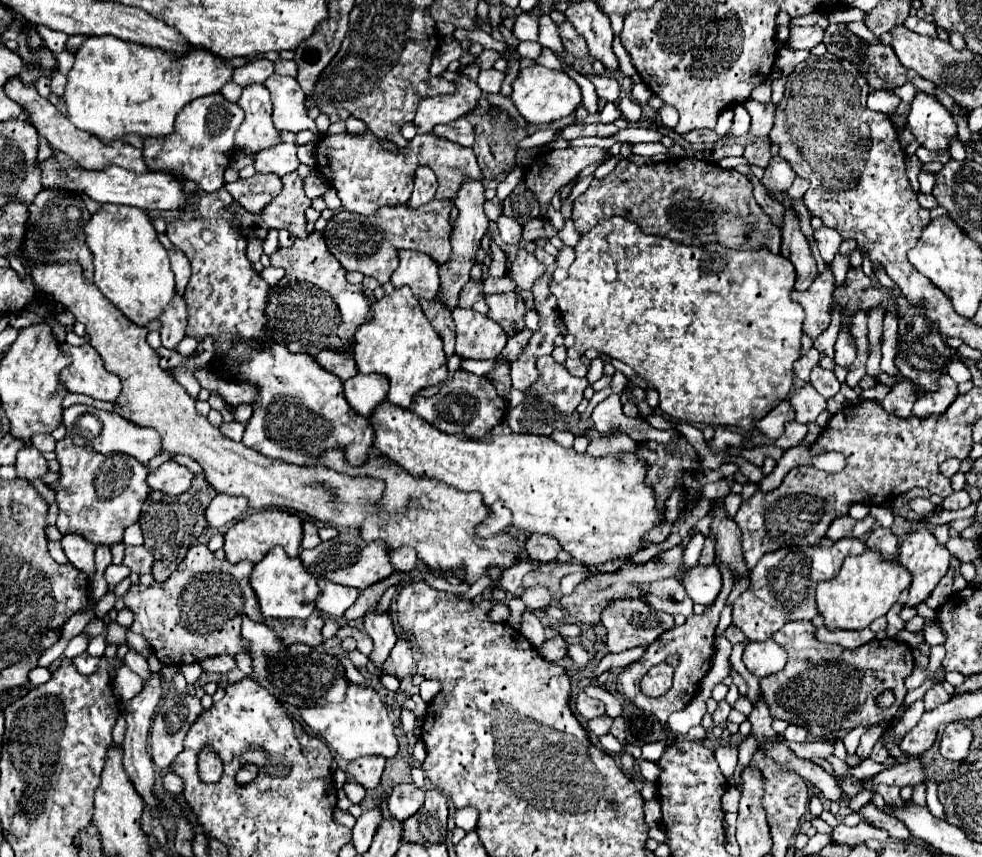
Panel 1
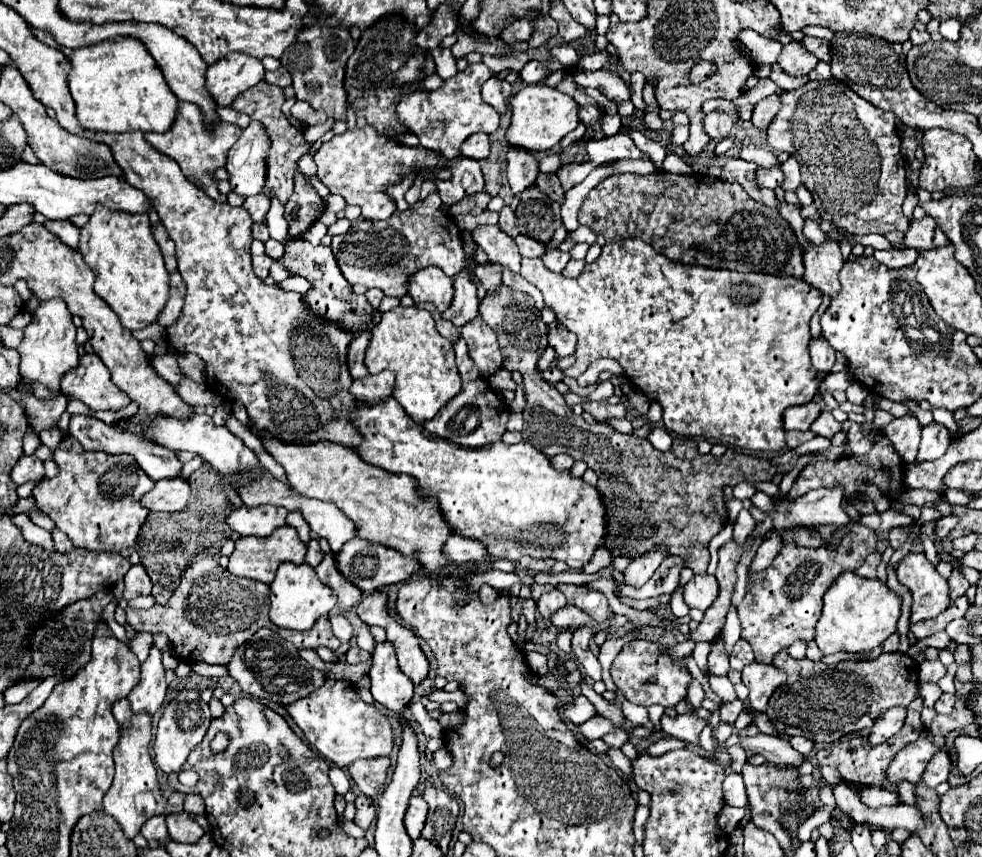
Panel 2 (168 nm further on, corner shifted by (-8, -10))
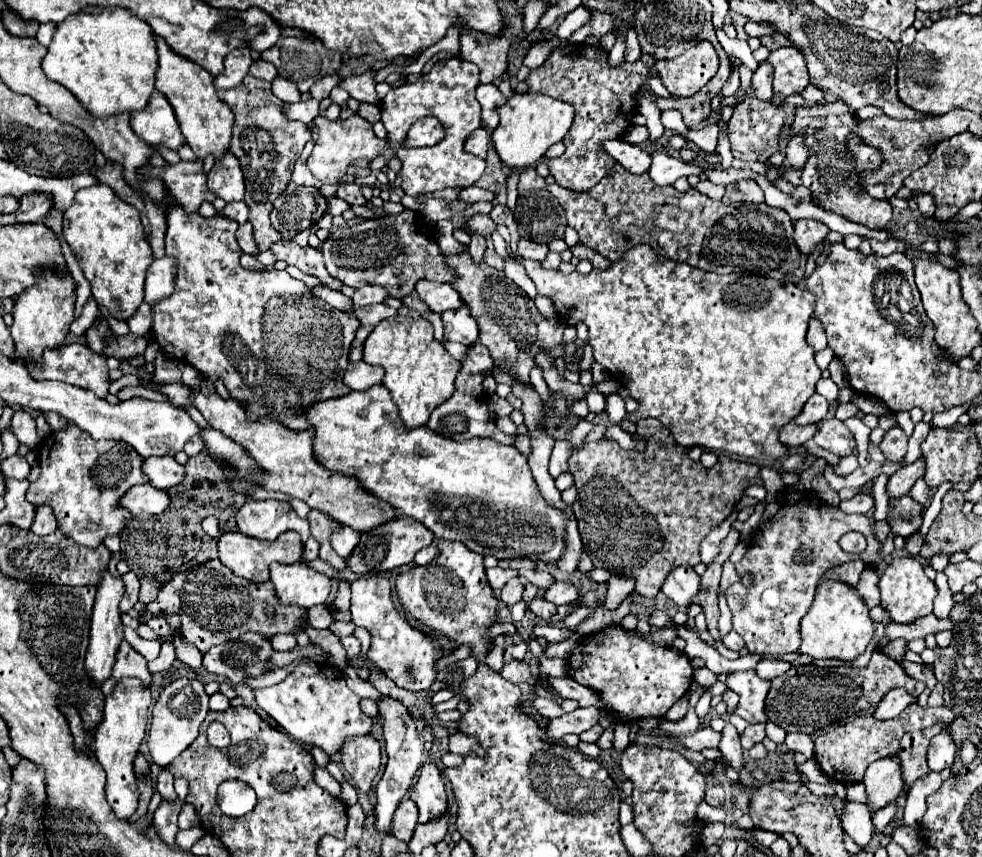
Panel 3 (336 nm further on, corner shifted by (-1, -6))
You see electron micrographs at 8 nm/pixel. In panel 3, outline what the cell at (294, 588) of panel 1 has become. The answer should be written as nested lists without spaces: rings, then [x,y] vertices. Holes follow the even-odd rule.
[[[299,561],[291,565],[273,563],[269,569],[279,603],[311,609],[327,601],[331,591],[331,579],[327,575]]]

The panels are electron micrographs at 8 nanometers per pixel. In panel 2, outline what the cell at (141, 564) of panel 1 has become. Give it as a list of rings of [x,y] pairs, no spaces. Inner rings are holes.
[[[132,565],[130,571],[124,577],[124,583],[126,583],[126,589],[124,589],[124,599],[126,601],[130,601],[138,595],[150,595],[152,583],[150,583],[150,577],[146,575],[142,565]]]

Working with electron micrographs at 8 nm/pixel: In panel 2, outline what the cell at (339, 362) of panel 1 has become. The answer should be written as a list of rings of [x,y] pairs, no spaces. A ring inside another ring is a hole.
[[[362,331],[360,335],[354,337],[354,343],[350,343],[348,351],[348,369],[354,379],[362,379],[368,375],[368,369],[364,365],[364,353],[370,343],[370,331]]]

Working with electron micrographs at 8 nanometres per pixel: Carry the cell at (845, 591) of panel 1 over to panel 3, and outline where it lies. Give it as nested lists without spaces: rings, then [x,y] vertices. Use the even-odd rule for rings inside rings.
[[[823,579],[819,583],[819,587],[817,587],[817,593],[815,593],[811,609],[801,619],[801,637],[803,637],[803,643],[801,643],[799,651],[807,653],[807,655],[813,655],[815,659],[853,661],[857,655],[861,655],[867,649],[867,645],[873,639],[873,635],[875,635],[875,621],[869,617],[869,607],[865,605],[865,601],[859,595],[859,591],[855,587],[847,587],[847,583]]]

